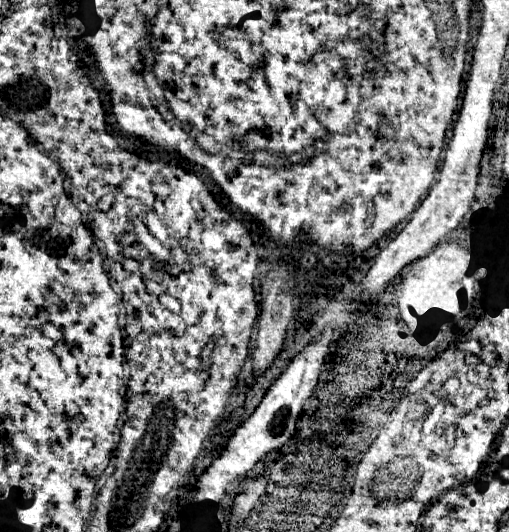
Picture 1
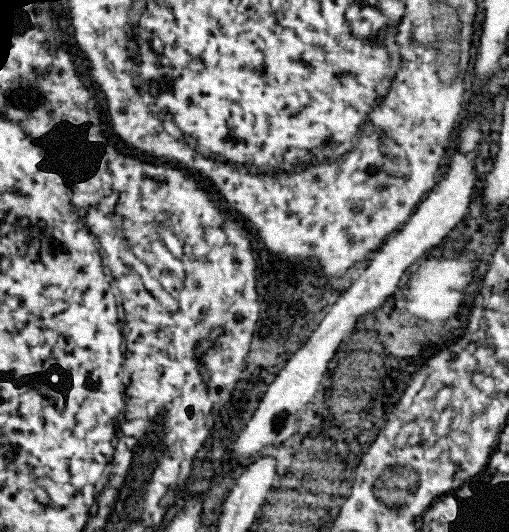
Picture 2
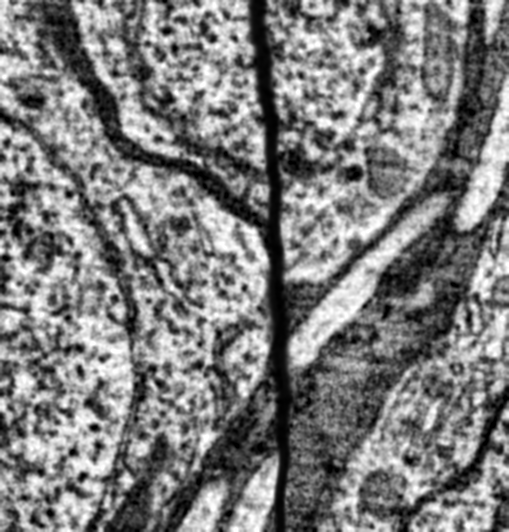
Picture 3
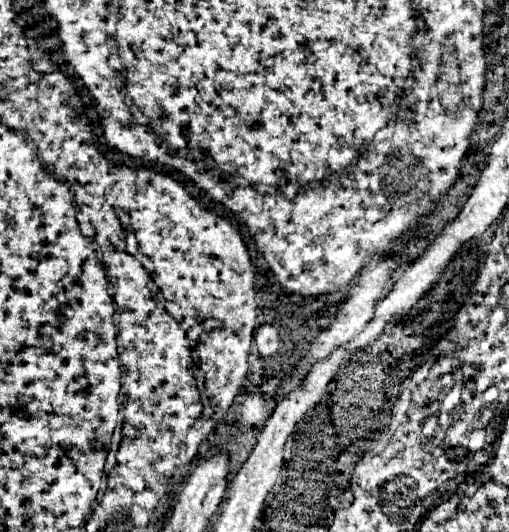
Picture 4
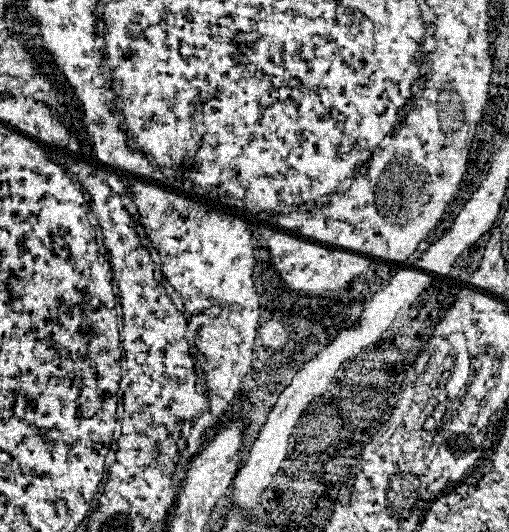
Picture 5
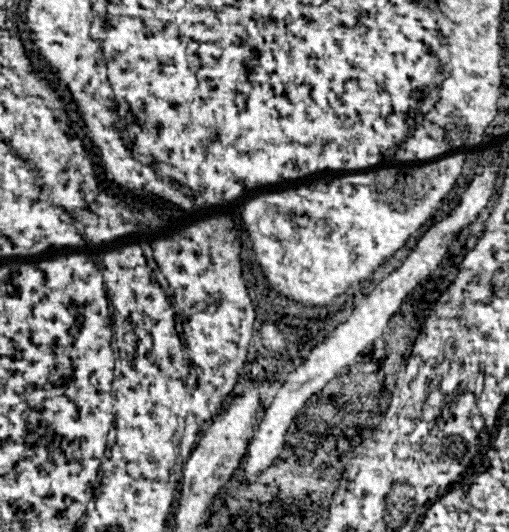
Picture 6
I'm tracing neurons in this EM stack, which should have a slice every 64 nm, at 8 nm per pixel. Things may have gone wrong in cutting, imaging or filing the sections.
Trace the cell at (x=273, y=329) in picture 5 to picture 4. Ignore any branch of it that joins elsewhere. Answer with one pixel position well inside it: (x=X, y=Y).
(x=267, y=340)

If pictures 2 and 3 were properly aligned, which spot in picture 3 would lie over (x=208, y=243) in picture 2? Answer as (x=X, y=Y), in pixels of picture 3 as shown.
(x=227, y=243)

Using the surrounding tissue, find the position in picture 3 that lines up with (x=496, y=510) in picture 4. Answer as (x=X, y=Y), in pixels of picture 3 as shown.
(x=483, y=510)

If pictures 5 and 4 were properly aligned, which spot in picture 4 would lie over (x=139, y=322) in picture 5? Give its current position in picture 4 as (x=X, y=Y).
(x=136, y=331)

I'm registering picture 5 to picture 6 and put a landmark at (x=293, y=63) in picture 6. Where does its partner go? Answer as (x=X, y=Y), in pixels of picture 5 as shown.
(x=287, y=60)

